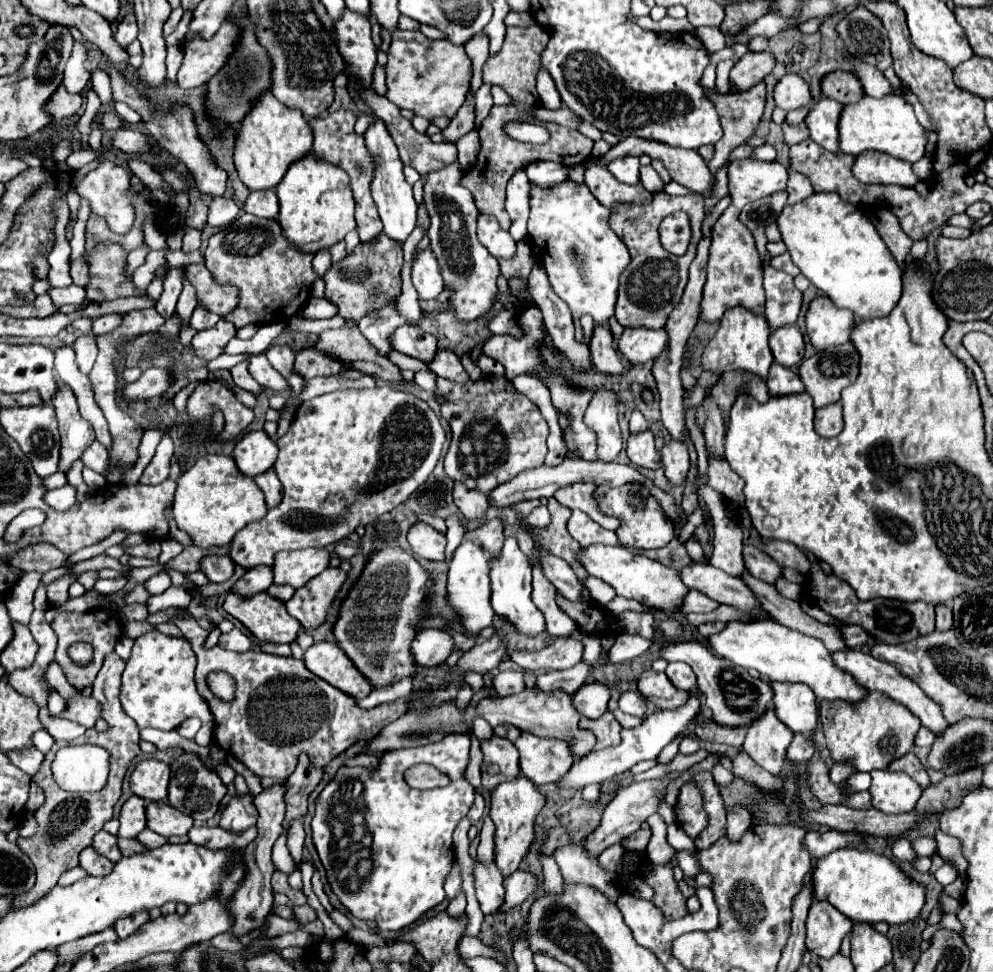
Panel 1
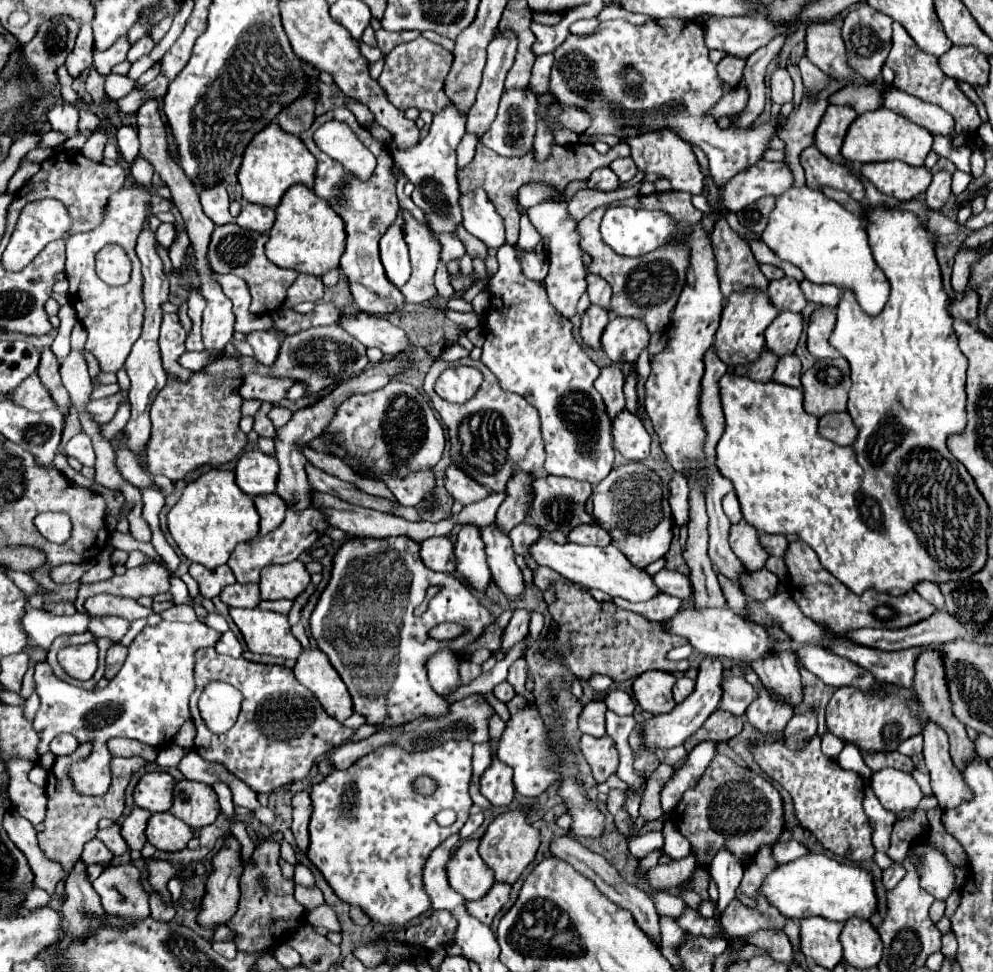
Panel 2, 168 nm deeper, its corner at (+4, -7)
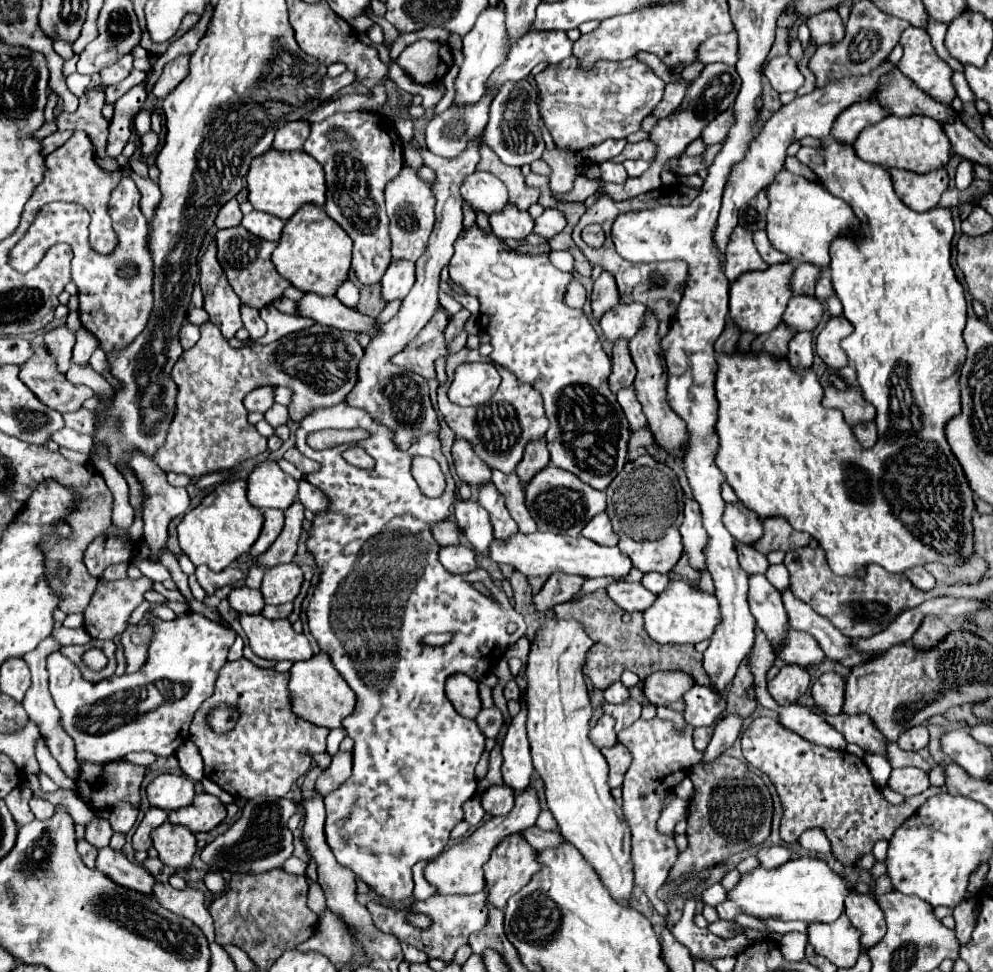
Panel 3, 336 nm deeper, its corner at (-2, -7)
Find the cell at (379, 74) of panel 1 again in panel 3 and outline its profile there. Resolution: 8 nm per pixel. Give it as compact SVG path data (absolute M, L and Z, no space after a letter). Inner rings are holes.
M366 9L366 15L368 15L368 17L370 17L374 23L378 23L378 25L384 29L386 45L390 47L390 45L392 45L392 41L396 41L396 39L398 39L398 35L400 35L400 33L398 33L398 31L394 29L394 25L390 25L390 23L388 23L384 17L378 17L378 15L374 15L374 13L372 13L372 9Z

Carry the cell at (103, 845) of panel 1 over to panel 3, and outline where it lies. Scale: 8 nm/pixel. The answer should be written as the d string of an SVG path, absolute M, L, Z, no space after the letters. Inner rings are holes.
M122 801L122 805L114 805L108 821L110 821L114 831L128 833L132 829L132 825L136 823L136 817L138 817L138 807L136 805L126 805L126 801Z

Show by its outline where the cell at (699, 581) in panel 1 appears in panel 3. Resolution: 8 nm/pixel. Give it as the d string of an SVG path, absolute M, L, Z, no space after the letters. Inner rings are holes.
M644 573L640 583L648 591L656 593L654 605L650 605L650 609L644 611L644 629L654 641L662 645L664 643L698 643L702 639L708 639L712 631L716 629L716 625L720 623L720 609L714 595L704 593L696 587L690 587L682 579L670 579L668 575L662 575L662 573Z

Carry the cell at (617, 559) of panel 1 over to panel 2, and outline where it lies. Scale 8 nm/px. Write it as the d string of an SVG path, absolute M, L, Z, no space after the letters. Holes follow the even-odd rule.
M542 537L542 539L538 539L538 543L532 545L530 553L538 561L538 565L548 565L554 571L558 571L560 575L564 575L566 579L586 585L590 589L600 589L600 591L608 593L610 597L622 597L632 603L640 603L640 601L648 601L648 599L656 597L660 593L660 589L656 589L656 583L652 581L652 577L644 569L634 567L614 545L608 545L608 547L584 547L584 545L576 545L576 543L558 545L558 543Z

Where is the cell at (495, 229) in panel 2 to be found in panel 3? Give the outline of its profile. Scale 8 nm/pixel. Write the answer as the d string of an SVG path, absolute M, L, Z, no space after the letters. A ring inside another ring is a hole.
M486 171L470 173L470 177L460 185L460 193L472 209L482 209L486 213L496 213L508 203L506 185Z

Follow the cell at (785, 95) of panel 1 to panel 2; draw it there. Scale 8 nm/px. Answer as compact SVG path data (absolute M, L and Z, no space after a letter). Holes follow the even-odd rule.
M778 69L774 71L772 79L770 79L770 87L772 87L772 101L778 105L790 103L794 93L792 93L792 79L788 75L786 69Z

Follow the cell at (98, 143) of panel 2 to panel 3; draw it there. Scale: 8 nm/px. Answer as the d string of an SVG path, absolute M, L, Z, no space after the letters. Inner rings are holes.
M144 81L144 85L136 85L122 99L114 103L114 119L110 121L110 135L106 145L106 151L110 157L118 157L134 133L134 117L144 105L146 83L148 81Z

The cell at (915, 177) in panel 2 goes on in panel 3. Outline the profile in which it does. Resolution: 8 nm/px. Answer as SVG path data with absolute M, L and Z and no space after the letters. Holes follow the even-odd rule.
M892 169L890 173L894 181L894 191L914 211L934 209L948 187L946 169L936 169L934 173L924 173L924 175L902 169Z

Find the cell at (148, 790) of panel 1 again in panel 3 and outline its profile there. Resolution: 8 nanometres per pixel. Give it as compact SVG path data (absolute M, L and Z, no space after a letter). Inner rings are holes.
M158 775L150 785L148 785L148 801L150 805L164 809L164 811L174 811L180 807L186 807L194 801L194 781L182 777L182 775Z

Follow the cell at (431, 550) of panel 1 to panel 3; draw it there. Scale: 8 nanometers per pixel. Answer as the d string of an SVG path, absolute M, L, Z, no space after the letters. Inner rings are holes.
M464 545L442 547L440 549L440 563L446 569L450 569L450 573L454 573L454 575L464 575L464 573L470 573L478 567L476 553Z

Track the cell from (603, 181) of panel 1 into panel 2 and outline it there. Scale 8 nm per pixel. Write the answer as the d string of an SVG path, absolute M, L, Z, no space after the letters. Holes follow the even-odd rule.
M602 167L602 169L592 171L592 175L590 175L590 179L588 179L588 187L608 193L608 191L620 189L620 183L618 183L618 177L616 177L608 167Z

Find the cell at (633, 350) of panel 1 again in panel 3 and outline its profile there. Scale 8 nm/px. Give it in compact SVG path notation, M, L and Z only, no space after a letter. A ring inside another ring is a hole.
M620 303L614 309L606 311L604 317L600 319L600 327L606 339L612 343L618 337L632 339L634 333L638 333L642 327L644 311L646 311L644 305L626 305L626 303Z

